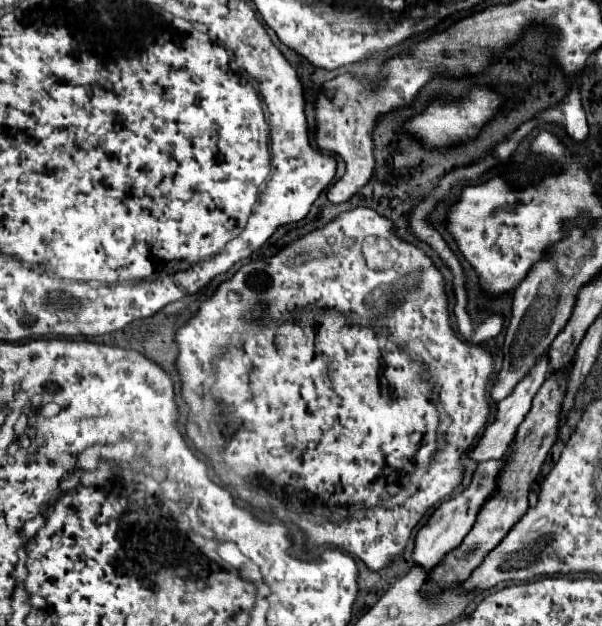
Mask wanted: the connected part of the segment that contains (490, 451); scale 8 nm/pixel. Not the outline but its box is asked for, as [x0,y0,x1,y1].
[469,352,549,462]

